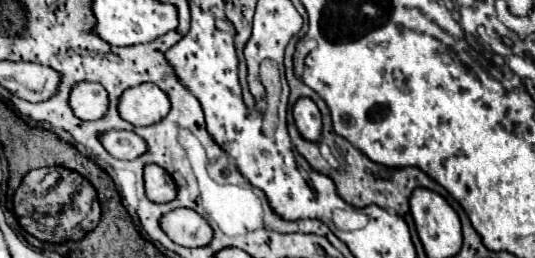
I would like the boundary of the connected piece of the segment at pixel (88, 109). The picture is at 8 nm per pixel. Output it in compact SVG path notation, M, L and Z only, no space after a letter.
M83 81L71 89L69 105L75 117L83 121L95 121L107 111L107 91L99 83Z

